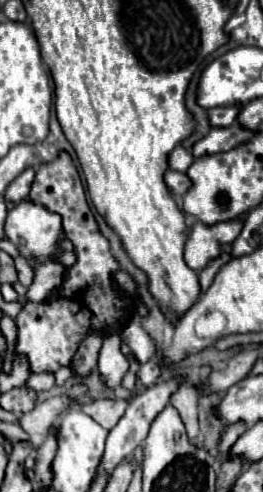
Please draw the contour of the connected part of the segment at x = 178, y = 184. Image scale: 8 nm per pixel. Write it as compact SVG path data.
M166 171L164 181L166 181L166 185L168 185L170 193L172 193L172 195L176 195L176 197L182 197L182 195L186 193L186 189L190 187L188 177L186 177L184 173L178 173L178 171Z

